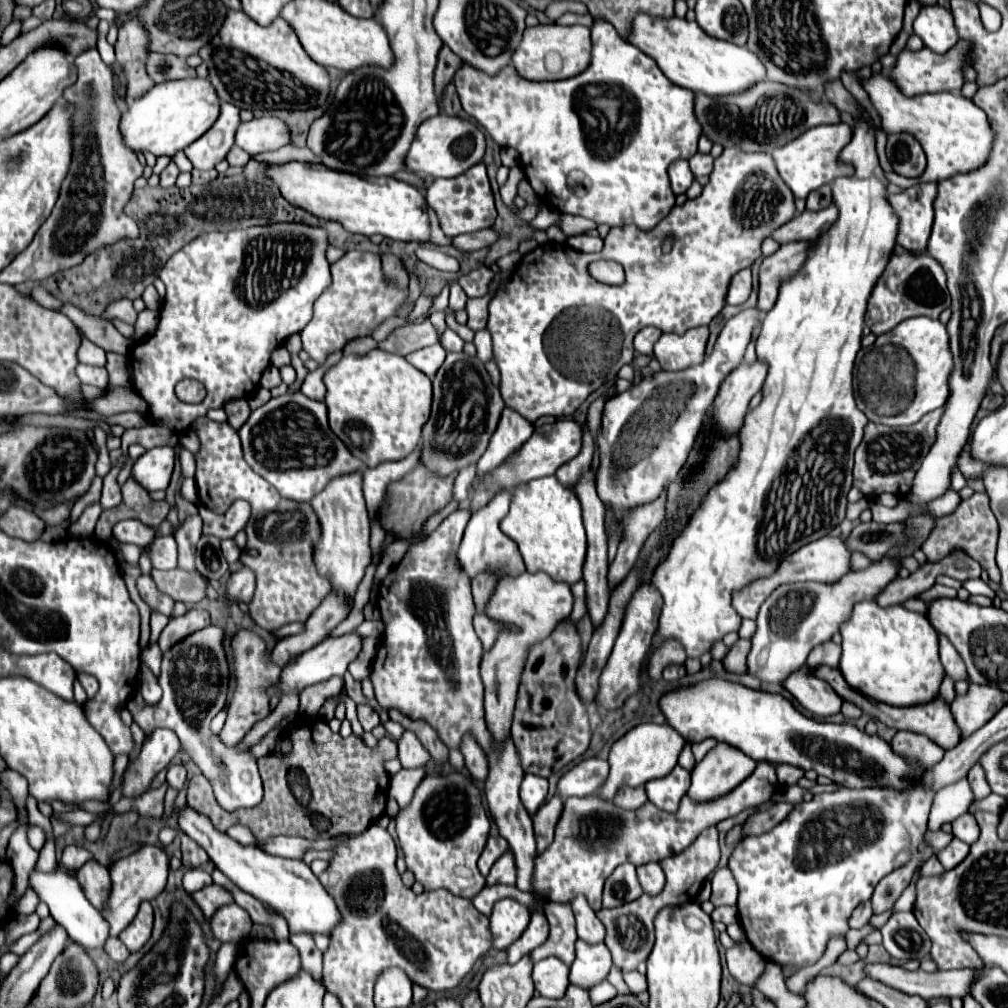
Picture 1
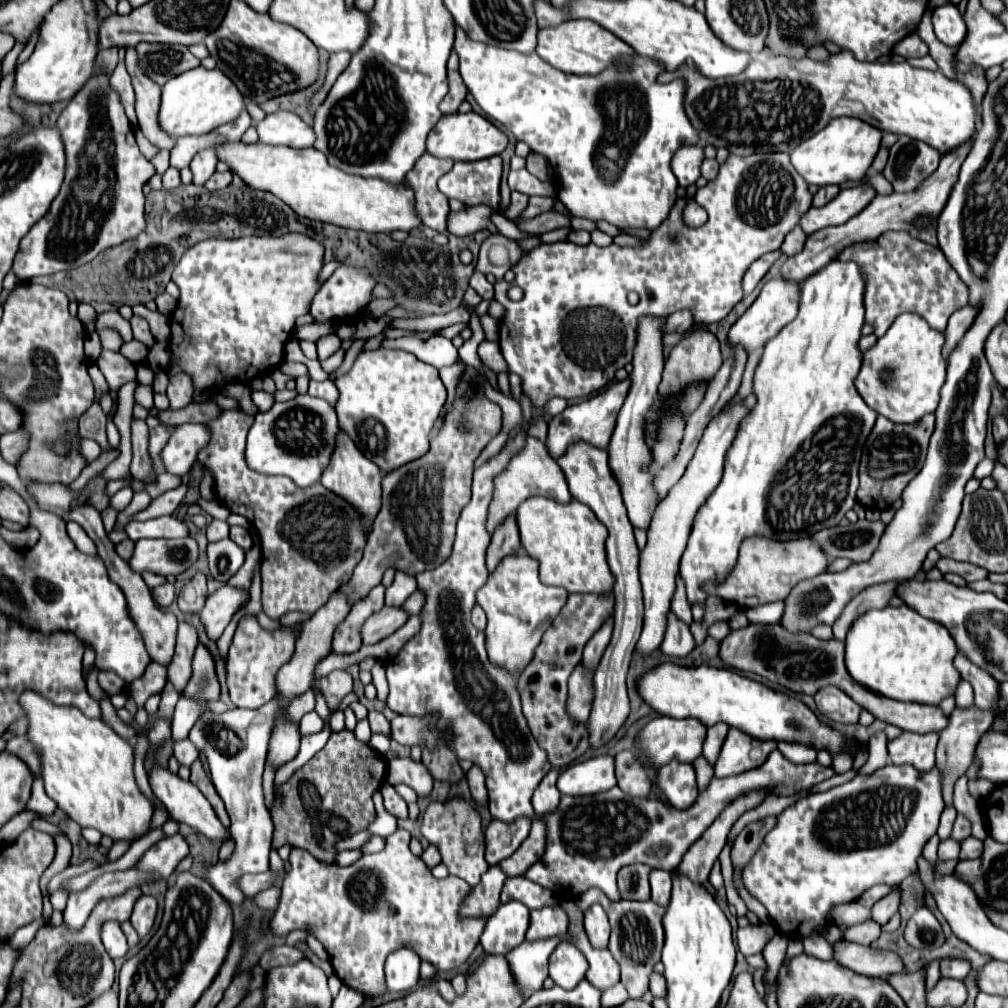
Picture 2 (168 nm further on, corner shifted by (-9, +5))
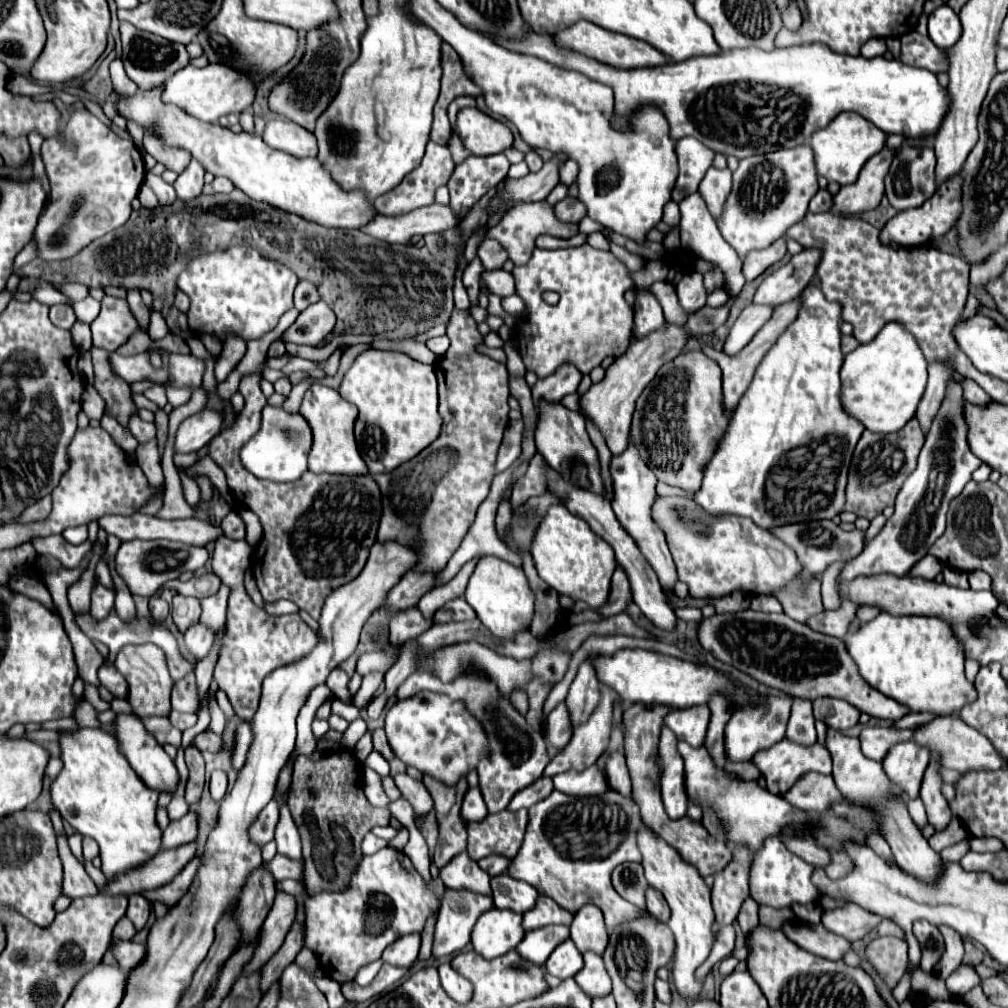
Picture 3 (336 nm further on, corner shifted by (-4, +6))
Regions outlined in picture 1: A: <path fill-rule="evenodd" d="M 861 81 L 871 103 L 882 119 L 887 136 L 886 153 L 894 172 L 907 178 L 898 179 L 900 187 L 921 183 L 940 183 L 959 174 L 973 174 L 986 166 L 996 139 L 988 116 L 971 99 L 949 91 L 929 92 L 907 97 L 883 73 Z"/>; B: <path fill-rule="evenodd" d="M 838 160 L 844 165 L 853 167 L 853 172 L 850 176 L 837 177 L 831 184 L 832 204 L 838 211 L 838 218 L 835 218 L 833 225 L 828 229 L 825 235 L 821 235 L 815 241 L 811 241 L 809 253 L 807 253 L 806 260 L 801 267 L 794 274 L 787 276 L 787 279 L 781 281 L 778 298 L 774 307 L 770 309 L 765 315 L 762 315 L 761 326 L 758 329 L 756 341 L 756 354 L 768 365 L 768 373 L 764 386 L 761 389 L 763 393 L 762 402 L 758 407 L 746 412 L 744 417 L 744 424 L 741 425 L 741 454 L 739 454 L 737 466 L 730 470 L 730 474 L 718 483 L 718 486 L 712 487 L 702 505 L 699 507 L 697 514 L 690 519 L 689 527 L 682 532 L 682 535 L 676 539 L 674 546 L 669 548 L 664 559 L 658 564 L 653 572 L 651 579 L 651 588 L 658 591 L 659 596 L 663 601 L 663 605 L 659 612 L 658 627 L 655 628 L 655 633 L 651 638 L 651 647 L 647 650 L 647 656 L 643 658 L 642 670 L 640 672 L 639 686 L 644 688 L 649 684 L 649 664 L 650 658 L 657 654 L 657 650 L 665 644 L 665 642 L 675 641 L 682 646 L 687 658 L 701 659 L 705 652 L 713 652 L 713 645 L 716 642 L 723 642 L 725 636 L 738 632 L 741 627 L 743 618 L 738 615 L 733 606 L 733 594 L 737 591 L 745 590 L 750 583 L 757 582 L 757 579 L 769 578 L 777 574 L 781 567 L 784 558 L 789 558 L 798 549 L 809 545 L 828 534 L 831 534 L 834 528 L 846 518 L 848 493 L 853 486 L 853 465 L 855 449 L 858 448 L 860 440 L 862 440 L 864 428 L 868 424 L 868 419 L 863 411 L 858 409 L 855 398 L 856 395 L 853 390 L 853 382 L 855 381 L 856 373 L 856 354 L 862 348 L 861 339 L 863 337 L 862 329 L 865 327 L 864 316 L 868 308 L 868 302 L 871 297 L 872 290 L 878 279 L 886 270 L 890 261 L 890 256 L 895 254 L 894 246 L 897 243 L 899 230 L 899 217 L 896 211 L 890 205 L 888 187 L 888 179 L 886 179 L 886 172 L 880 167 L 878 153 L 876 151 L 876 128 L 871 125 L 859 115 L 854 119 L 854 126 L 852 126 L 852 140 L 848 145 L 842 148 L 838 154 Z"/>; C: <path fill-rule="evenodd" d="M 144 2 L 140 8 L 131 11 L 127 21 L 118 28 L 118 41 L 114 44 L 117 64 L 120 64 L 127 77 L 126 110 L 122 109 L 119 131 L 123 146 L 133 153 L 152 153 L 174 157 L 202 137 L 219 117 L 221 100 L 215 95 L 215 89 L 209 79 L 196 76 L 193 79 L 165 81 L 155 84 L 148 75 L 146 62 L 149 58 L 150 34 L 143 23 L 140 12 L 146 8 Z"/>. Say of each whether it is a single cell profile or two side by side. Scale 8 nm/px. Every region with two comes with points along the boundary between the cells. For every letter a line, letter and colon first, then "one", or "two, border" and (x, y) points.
A: two, border (887, 134), (908, 131), (919, 142), (926, 156), (926, 167), (917, 176)
B: one
C: two, border (154, 83), (140, 96), (127, 100)

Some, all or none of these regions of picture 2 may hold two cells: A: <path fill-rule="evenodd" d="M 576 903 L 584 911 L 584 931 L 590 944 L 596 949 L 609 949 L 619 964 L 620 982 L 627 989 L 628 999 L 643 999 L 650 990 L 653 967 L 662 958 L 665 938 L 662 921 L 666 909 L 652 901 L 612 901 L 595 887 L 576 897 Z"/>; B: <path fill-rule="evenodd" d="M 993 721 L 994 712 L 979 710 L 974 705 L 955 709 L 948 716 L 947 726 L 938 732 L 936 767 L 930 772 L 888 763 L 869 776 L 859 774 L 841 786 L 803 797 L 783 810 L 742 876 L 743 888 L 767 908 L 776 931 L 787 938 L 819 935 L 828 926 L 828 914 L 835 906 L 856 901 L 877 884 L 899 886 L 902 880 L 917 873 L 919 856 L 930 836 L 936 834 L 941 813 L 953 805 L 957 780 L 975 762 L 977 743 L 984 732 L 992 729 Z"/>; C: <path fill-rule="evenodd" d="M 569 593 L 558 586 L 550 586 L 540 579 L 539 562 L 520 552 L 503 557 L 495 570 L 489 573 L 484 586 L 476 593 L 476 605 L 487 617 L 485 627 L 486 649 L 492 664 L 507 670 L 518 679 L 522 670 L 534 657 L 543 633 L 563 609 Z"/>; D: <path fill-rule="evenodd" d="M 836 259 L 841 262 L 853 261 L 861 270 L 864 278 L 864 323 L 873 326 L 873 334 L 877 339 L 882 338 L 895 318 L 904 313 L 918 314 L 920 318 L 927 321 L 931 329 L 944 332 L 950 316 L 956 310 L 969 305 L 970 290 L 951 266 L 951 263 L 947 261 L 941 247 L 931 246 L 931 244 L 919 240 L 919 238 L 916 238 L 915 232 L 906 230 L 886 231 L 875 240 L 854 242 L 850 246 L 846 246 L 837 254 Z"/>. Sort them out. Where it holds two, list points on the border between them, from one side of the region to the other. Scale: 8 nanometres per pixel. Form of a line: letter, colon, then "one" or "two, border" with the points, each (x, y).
A: two, border (584, 911), (595, 902), (605, 912), (609, 923), (608, 948)
B: two, border (935, 767), (941, 774), (941, 793), (945, 807)
C: one
D: one

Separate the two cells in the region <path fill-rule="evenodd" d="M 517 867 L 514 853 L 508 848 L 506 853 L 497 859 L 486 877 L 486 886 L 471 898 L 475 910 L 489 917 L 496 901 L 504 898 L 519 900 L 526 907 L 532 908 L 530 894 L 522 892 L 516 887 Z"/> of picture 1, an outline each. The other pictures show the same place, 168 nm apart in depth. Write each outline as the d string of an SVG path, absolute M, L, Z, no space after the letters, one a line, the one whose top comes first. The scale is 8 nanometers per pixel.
M508 848L506 853L497 859L490 868L489 875L486 877L486 886L494 884L516 886L517 867L515 863L514 853Z
M502 884L485 886L479 893L476 893L476 895L471 898L471 903L474 905L475 910L489 917L493 911L494 903L504 898L519 900L519 902L525 904L526 907L532 908L532 898L530 894L520 891L516 886Z

